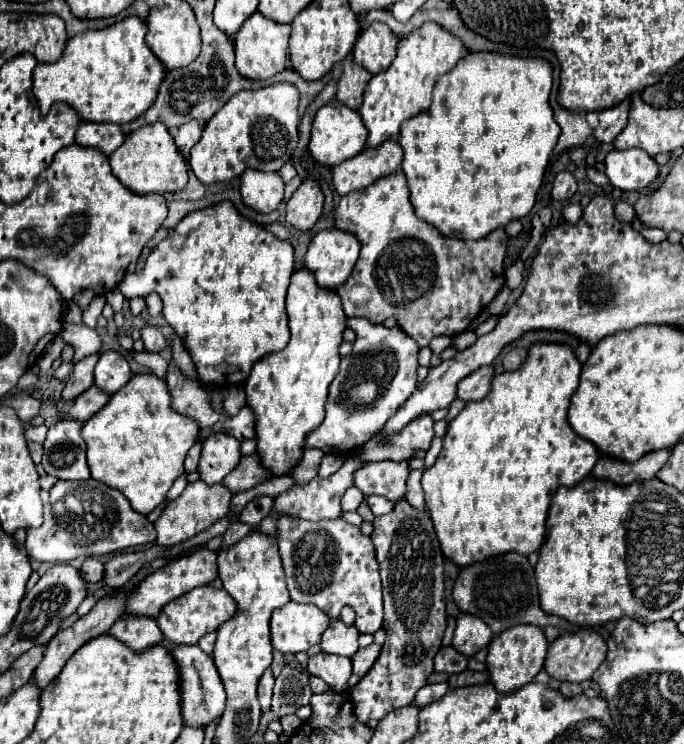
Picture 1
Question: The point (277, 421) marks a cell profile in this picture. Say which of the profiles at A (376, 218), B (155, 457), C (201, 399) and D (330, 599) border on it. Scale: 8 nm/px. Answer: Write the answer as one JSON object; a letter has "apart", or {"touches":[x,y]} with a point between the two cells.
{"A":{"touches":[341,303]},"B":"apart","C":"apart","D":"apart"}

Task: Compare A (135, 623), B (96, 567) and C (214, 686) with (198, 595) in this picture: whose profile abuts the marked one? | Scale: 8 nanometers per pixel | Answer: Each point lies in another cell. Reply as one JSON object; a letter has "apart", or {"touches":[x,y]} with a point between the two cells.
{"A":{"touches":[160,630]},"B":"apart","C":{"touches":[183,644]}}

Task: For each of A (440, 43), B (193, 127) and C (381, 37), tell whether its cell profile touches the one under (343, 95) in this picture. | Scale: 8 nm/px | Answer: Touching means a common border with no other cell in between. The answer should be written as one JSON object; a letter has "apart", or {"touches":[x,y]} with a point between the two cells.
{"A":{"touches":[363,92]},"B":"apart","C":{"touches":[361,66]}}

